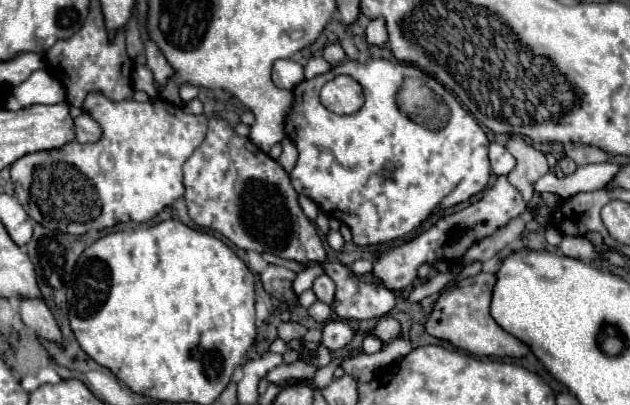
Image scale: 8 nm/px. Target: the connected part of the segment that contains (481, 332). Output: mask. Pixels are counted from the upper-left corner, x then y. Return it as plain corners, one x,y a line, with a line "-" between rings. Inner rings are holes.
480,272
472,278
458,280
452,288
446,288
436,300
430,320
426,322
426,332
474,356
498,356
498,358
526,356
530,348
518,338
514,338
512,334
508,334
504,328
500,328
496,320
490,316
490,302
492,302
494,286
496,286
496,274

